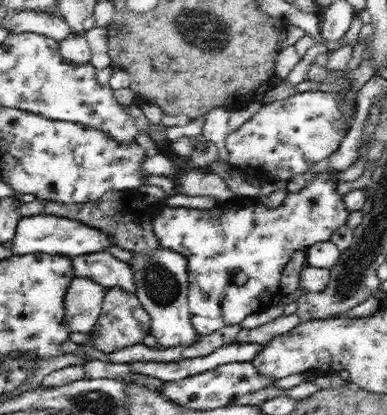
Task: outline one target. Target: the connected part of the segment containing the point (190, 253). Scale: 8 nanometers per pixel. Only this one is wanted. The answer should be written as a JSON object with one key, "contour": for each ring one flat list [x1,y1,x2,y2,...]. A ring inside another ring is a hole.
{"contour":[[332,166,322,168,320,173,315,173,312,175,312,179,306,181,306,185,298,191,288,192,286,198,283,200,282,204,278,209,268,209,264,207,259,202,254,202,254,204,247,204,246,206,228,205,228,206,217,206,210,211,198,211,197,209,178,207,172,208,164,206,160,208,156,213,155,221,155,231,160,240,160,245,167,250,173,251,178,255,181,255,186,260,187,265,187,298,189,303,189,312,192,318,192,323,196,326,196,330,200,332,200,335,204,336,206,334,211,334,213,331,218,331,221,327,229,326,235,323,240,323,244,321,246,317,254,315,254,313,264,313,268,311,271,307,274,307,276,299,282,296,282,286,281,277,284,271,284,267,291,258,292,253,298,248,308,248,313,243,318,243,321,241,328,241,331,239,332,233,338,230,344,223,347,223,348,208,344,203,344,196,340,193,340,177,338,176,338,170]]}

